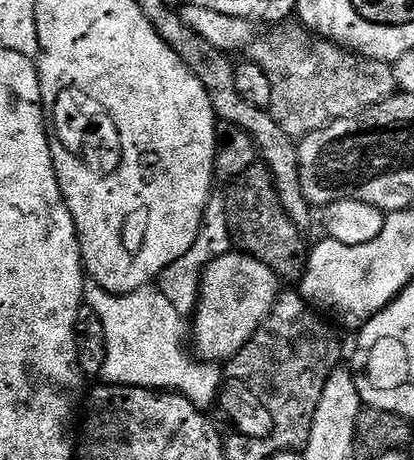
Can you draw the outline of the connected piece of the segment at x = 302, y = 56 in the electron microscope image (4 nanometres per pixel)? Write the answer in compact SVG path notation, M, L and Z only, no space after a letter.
M278 25L267 35L259 34L248 48L250 59L270 82L268 110L280 129L291 140L301 135L324 132L331 125L352 117L372 105L380 105L395 94L394 69L391 64L366 59L347 51L328 39L301 26Z

